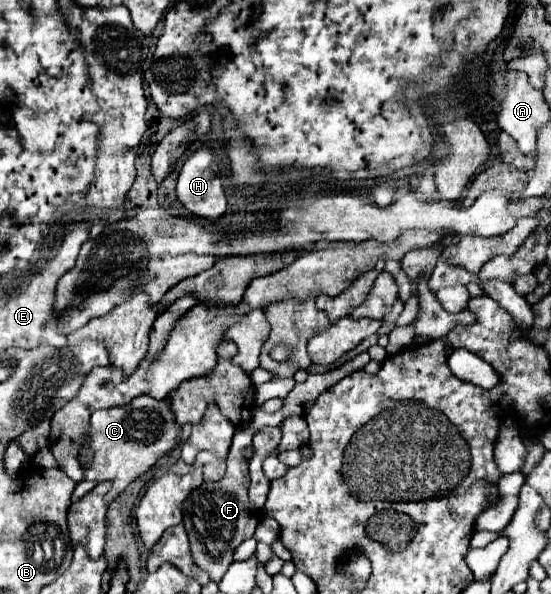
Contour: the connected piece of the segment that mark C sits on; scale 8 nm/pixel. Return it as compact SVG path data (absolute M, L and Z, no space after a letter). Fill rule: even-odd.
M148 395L134 397L126 407L98 409L90 417L90 445L94 451L92 463L84 469L86 477L74 489L72 501L78 501L92 491L100 481L112 481L112 489L106 495L106 503L114 501L134 479L142 477L160 457L168 455L182 443L180 429L174 421L174 413L166 399L158 401ZM122 465L122 475L120 475Z

